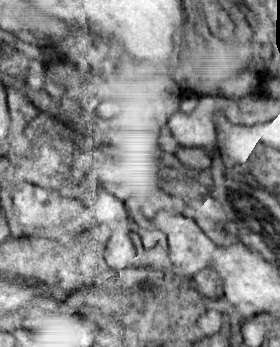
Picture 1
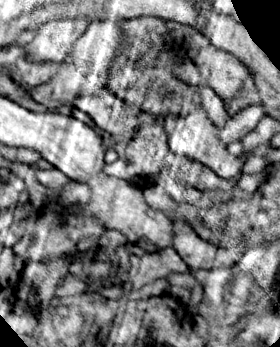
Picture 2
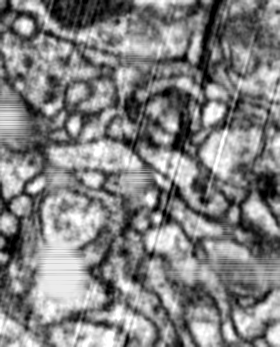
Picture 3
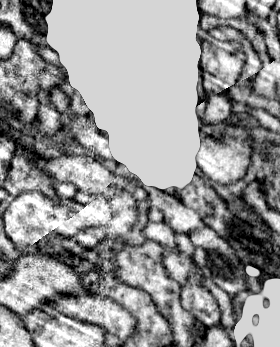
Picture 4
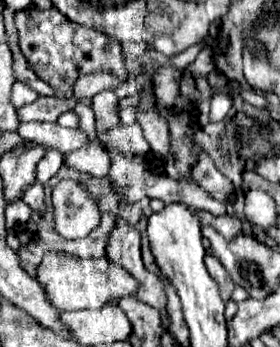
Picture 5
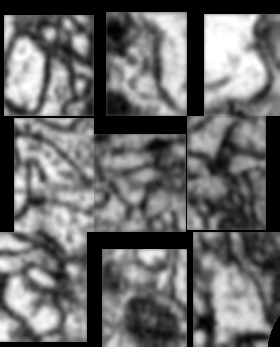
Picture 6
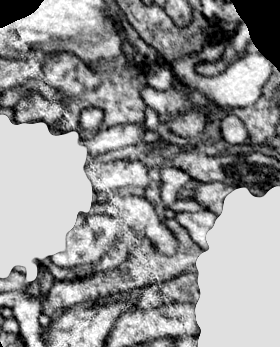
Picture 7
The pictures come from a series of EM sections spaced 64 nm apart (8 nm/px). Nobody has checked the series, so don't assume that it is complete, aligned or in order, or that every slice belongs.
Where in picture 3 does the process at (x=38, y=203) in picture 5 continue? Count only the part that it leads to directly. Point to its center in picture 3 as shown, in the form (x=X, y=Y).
(x=21, y=206)

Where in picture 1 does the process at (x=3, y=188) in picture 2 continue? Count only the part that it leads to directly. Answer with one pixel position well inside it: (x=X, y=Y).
(x=209, y=215)

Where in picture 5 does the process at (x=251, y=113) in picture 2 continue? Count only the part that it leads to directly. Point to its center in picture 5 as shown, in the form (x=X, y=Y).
(x=66, y=141)

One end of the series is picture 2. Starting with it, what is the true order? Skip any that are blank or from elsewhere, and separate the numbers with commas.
2, 5, 3, 4, 7, 1, 6

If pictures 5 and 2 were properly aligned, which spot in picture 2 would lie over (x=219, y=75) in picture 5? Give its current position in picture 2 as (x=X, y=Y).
(x=161, y=292)

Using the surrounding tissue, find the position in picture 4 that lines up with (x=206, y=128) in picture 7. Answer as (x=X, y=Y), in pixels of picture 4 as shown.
(x=230, y=176)

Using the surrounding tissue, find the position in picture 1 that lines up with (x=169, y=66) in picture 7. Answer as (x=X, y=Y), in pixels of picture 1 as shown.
(x=204, y=97)

